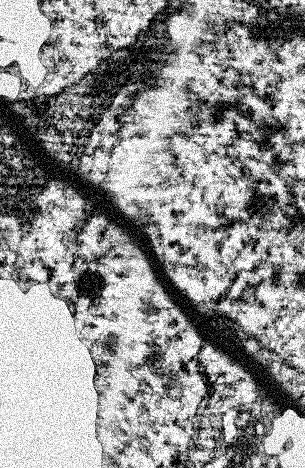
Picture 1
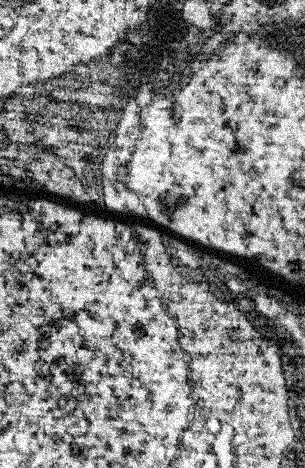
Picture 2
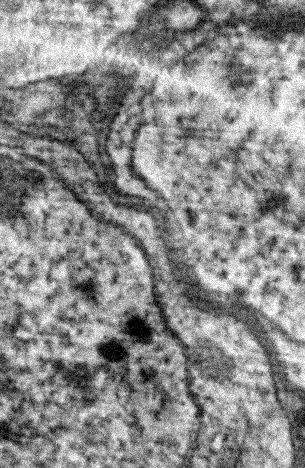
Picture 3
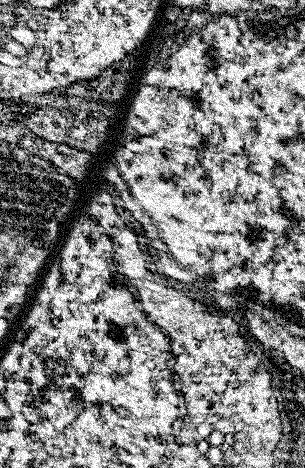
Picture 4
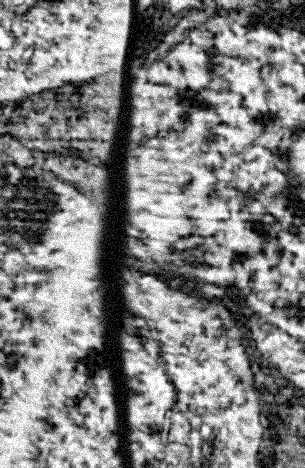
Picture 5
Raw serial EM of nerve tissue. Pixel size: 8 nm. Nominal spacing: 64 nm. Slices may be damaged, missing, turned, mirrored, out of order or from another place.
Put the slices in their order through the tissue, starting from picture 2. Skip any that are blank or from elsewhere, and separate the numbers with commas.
2, 4, 5, 1, 3

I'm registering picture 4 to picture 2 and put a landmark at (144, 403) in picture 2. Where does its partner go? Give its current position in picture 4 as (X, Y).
(124, 412)

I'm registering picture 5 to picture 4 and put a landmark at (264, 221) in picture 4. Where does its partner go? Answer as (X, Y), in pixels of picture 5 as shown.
(270, 213)

